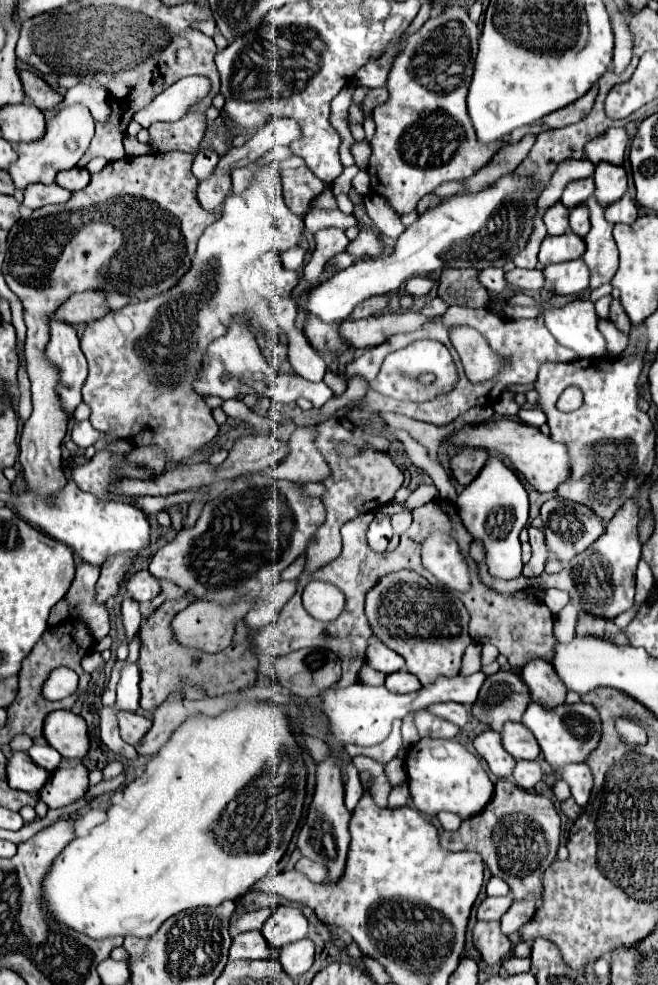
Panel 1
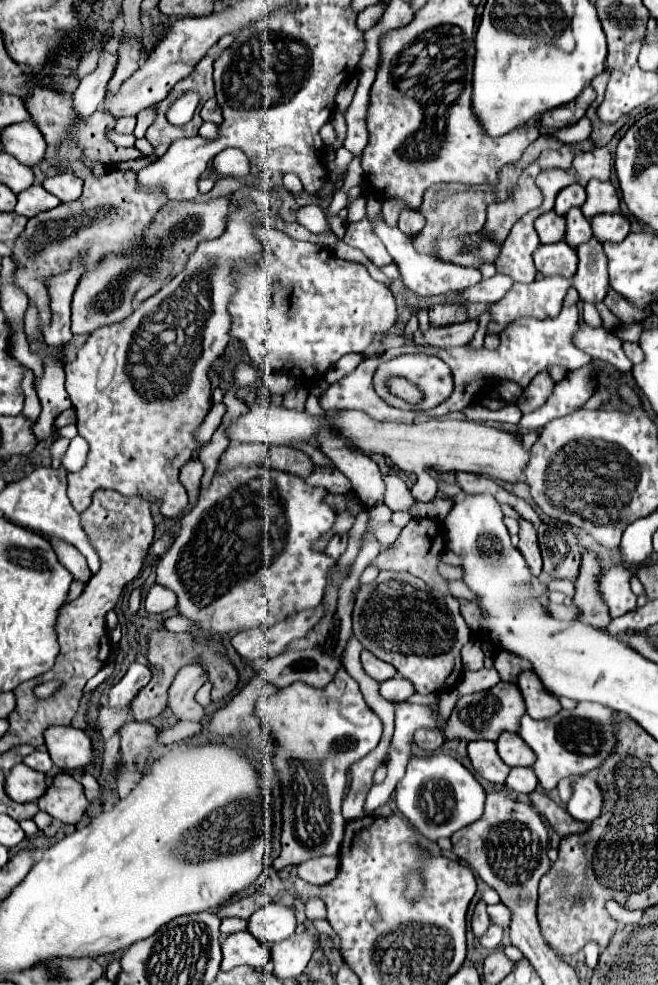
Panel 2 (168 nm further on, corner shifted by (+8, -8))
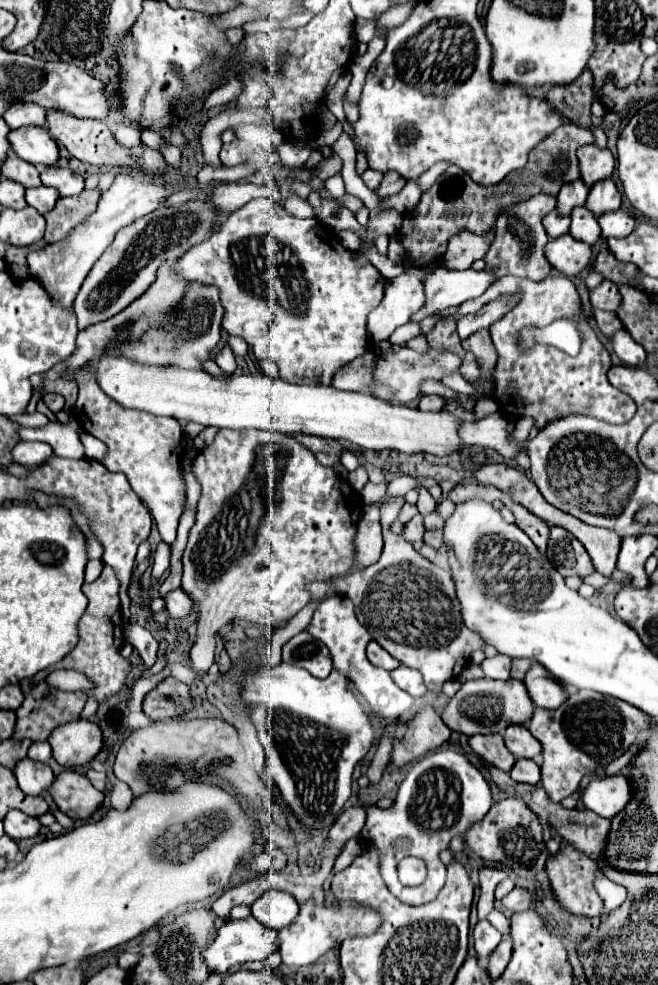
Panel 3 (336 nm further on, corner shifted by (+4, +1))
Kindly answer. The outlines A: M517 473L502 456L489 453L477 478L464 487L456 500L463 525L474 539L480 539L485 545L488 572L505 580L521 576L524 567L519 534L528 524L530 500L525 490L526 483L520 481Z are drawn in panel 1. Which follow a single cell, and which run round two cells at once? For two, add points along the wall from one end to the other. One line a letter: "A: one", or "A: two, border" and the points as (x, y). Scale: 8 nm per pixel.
A: one

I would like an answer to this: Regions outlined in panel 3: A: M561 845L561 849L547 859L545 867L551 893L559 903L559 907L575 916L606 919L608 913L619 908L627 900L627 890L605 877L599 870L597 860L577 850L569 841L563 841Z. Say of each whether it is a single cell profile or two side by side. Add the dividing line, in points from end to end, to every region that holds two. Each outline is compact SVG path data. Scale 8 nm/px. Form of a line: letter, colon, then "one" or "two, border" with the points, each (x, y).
A: two, border (600, 873), (596, 876), (594, 886), (607, 913)

